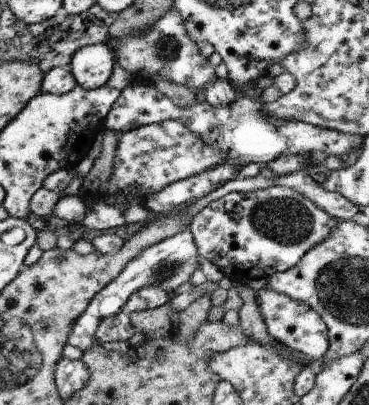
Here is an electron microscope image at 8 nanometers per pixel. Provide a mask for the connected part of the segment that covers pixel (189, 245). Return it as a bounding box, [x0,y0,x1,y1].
[67,229,199,352]

